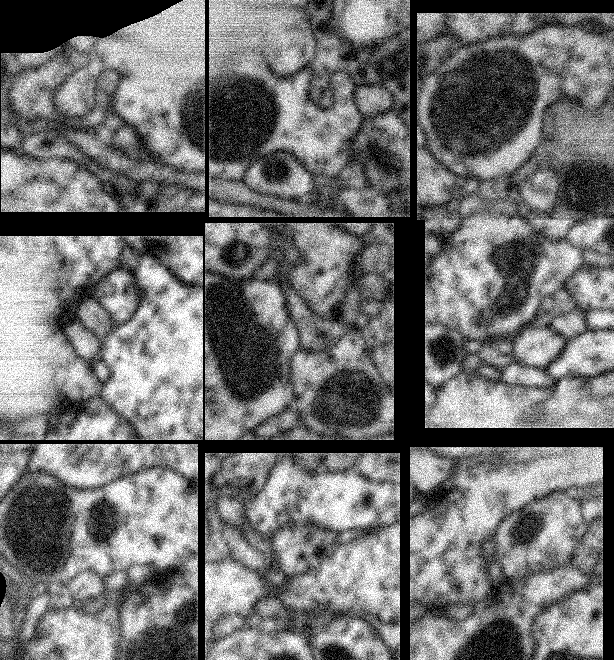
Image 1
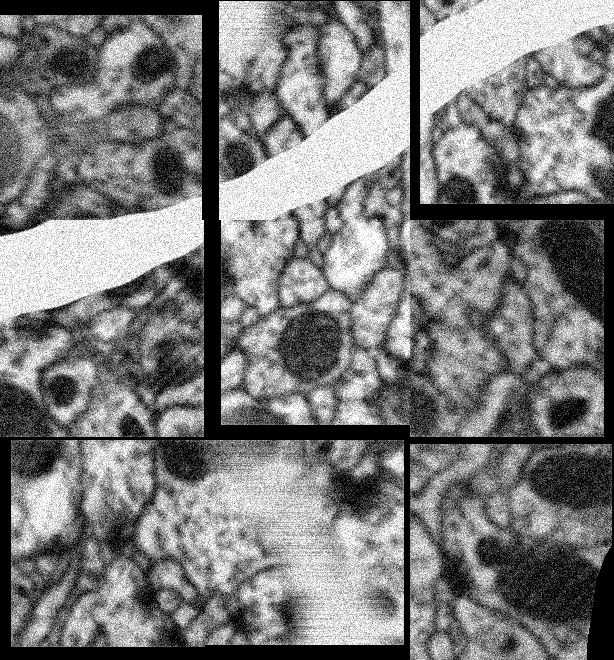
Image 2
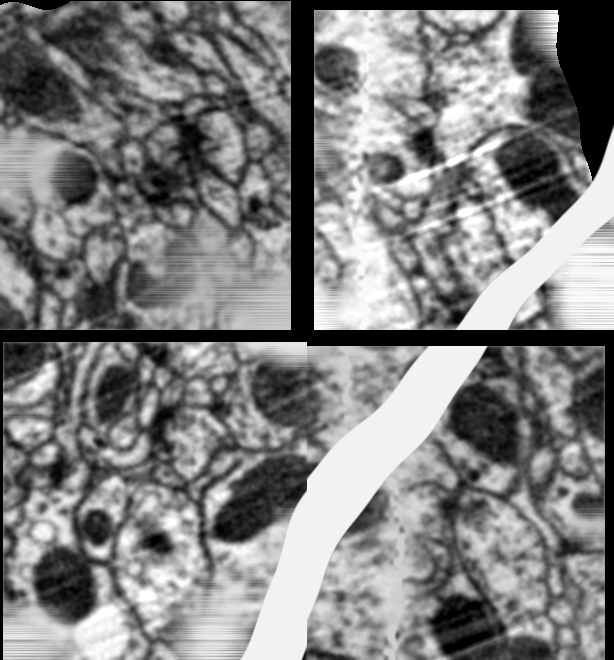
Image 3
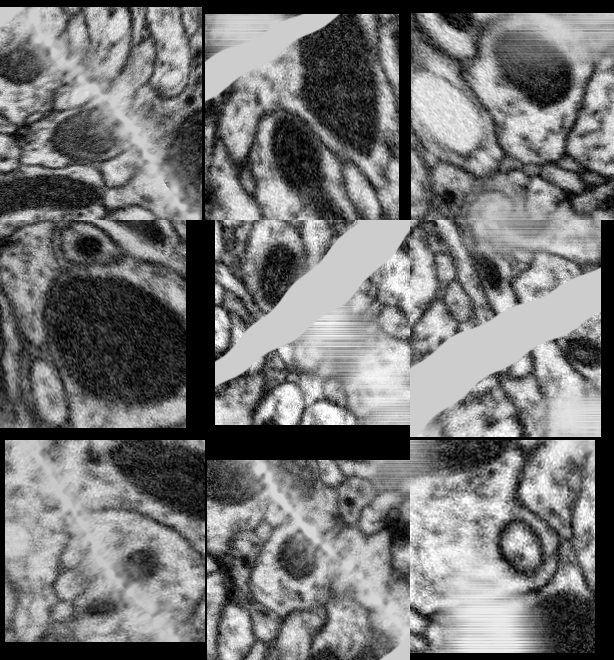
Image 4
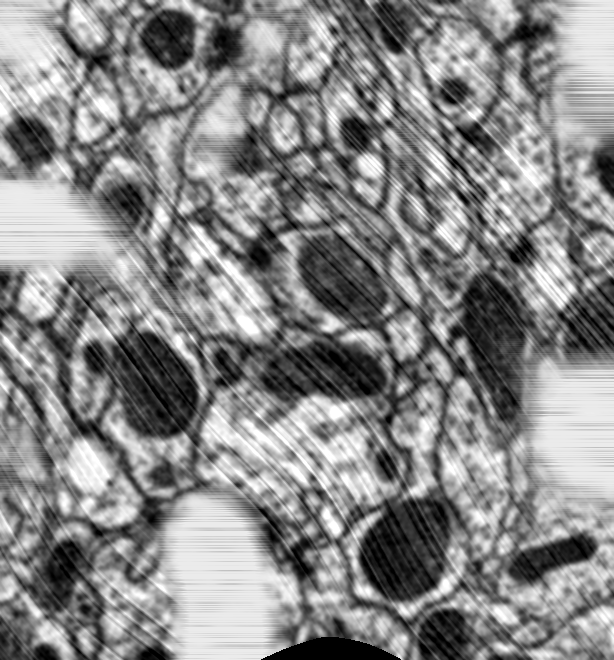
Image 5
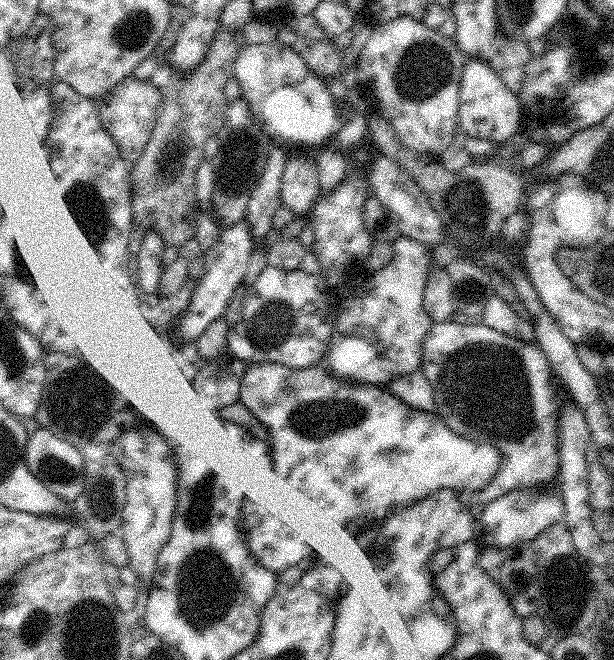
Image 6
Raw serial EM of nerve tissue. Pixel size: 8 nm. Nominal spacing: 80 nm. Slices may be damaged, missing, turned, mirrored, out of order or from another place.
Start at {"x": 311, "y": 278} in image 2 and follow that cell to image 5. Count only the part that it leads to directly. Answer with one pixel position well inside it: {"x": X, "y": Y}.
{"x": 307, "y": 207}

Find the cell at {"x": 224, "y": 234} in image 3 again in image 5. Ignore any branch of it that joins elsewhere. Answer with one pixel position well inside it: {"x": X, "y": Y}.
{"x": 285, "y": 134}

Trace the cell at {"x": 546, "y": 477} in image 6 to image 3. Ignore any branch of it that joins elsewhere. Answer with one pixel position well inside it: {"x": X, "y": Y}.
{"x": 161, "y": 564}

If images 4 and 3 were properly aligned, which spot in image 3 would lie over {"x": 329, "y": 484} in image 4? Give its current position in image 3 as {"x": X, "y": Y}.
{"x": 94, "y": 107}

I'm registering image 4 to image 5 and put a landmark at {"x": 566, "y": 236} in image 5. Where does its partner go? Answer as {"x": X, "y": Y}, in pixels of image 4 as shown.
{"x": 56, "y": 229}

